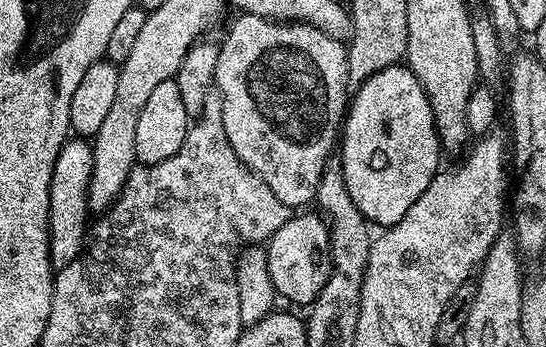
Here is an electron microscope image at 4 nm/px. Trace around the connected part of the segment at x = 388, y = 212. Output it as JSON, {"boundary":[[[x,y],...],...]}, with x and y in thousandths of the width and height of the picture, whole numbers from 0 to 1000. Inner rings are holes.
{"boundary":[[[740,184],[709,193],[674,222],[663,245],[652,248],[628,340],[621,450],[628,516],[636,516],[636,550],[678,651],[711,654],[731,643],[731,631],[738,631],[738,620],[745,620],[745,605],[758,591],[760,573],[782,550],[782,527],[789,527],[793,507],[810,484],[808,395],[797,366],[789,297],[767,228],[760,228],[756,207]]]}

